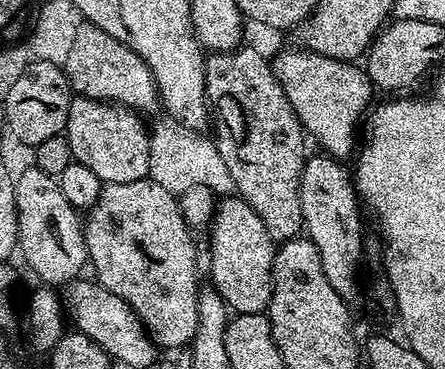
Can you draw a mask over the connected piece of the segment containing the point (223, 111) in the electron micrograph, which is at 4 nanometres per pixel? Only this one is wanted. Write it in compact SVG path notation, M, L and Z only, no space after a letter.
M241 46L234 52L213 52L204 61L204 81L210 105L210 120L214 128L216 124L214 141L218 154L230 170L235 195L246 201L254 214L258 214L258 218L262 218L262 226L266 226L266 234L270 234L272 241L297 239L304 227L300 179L306 159L306 133L282 86L276 80L276 75L272 73L269 57L247 46Z

